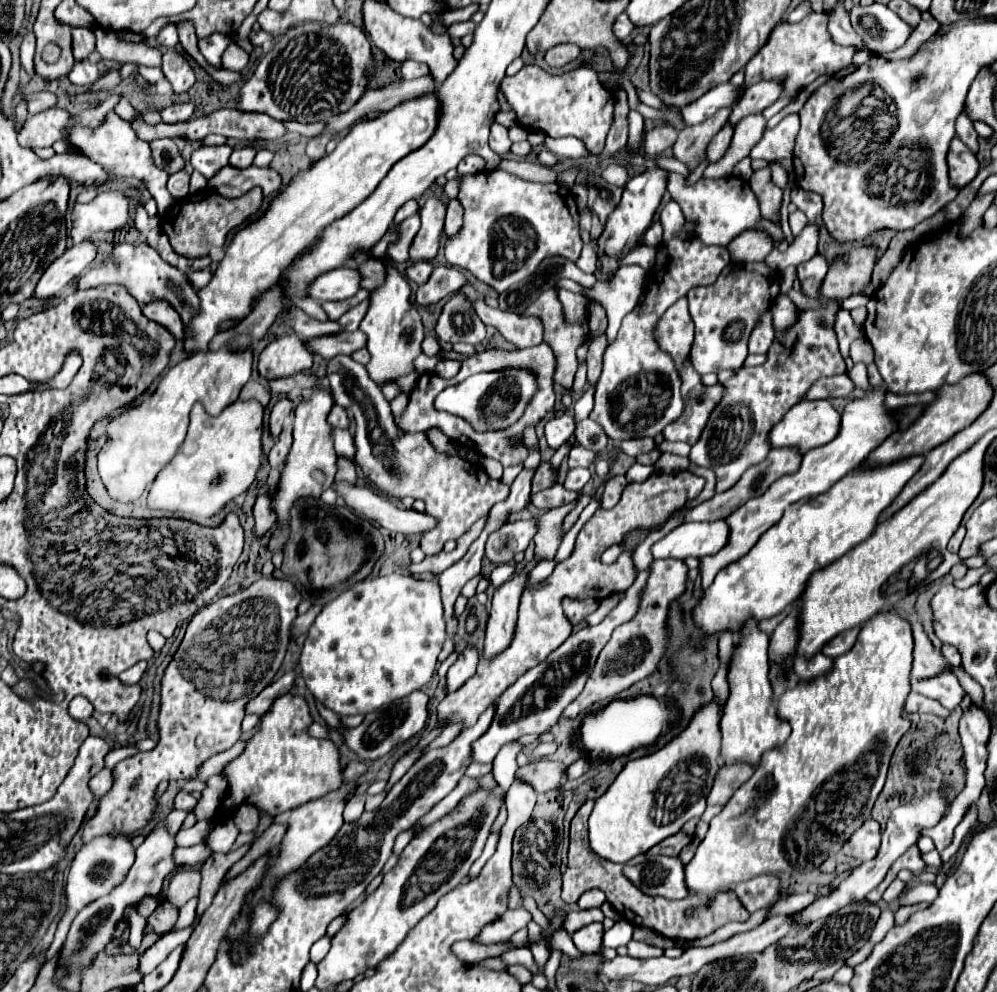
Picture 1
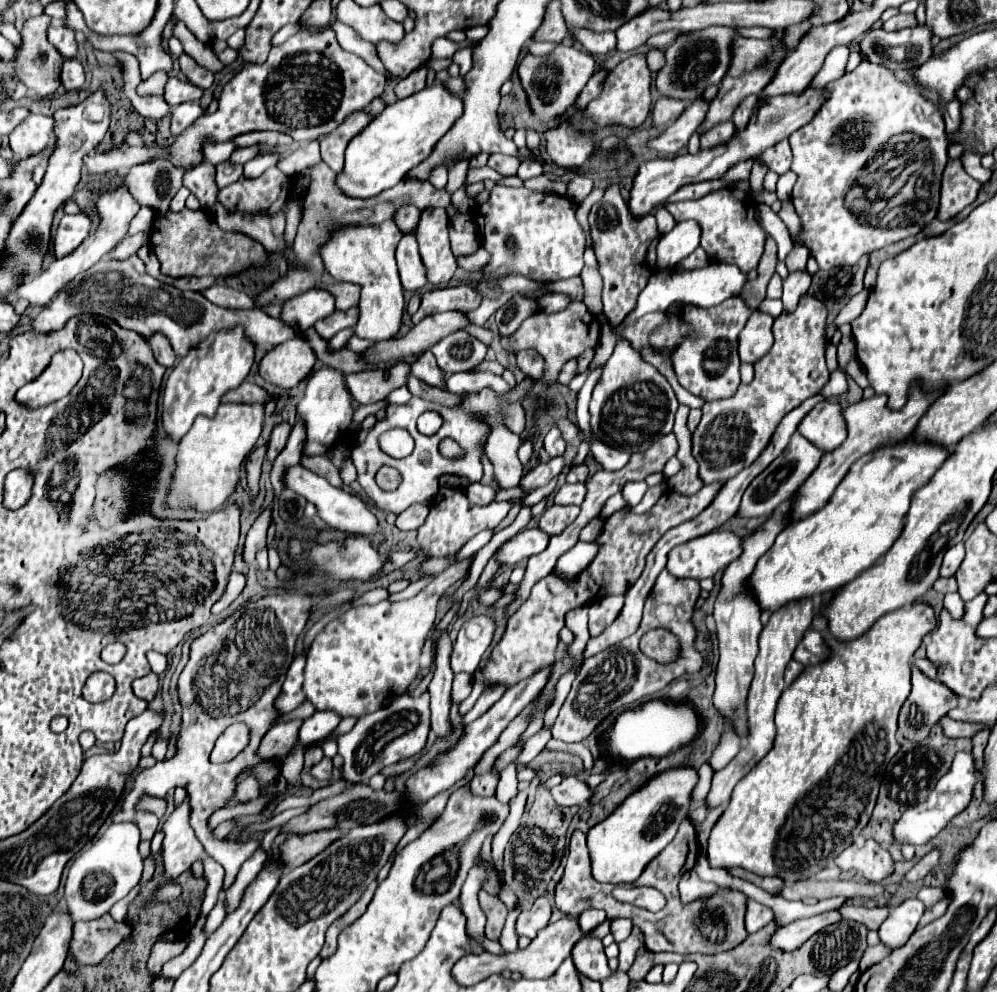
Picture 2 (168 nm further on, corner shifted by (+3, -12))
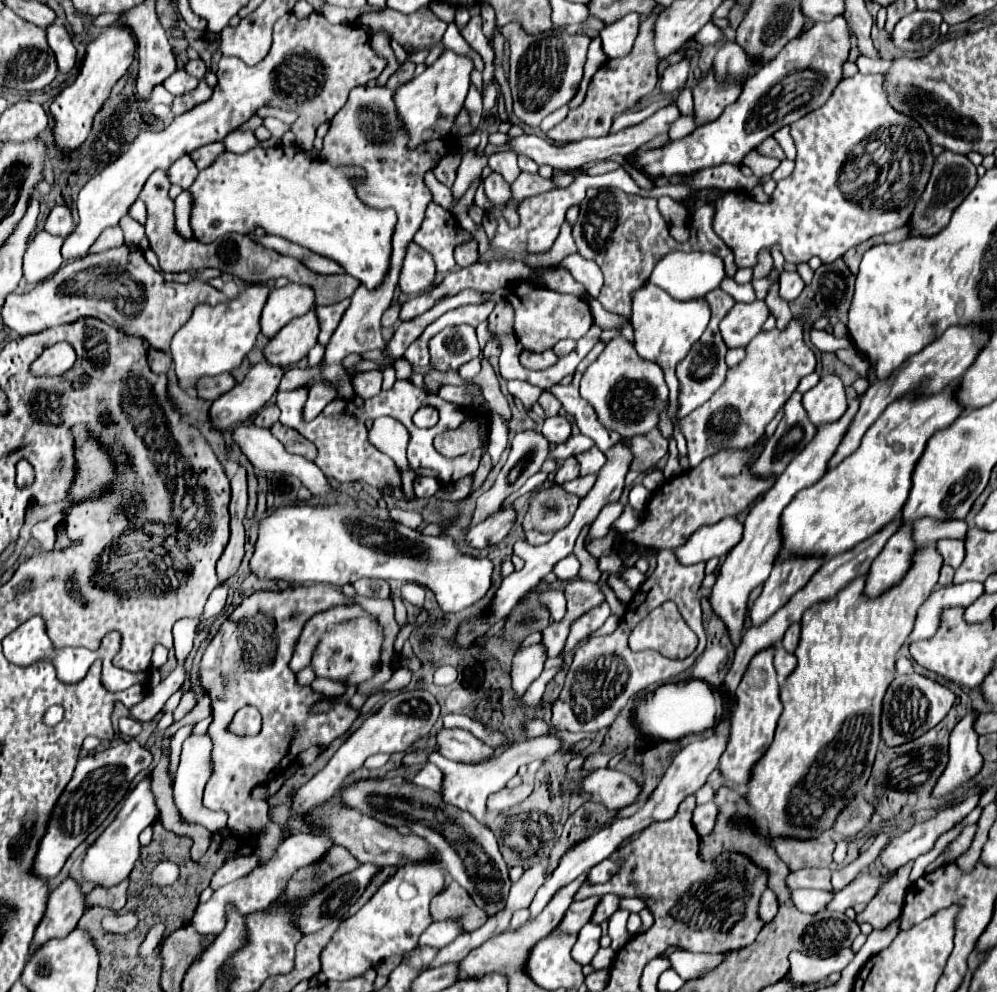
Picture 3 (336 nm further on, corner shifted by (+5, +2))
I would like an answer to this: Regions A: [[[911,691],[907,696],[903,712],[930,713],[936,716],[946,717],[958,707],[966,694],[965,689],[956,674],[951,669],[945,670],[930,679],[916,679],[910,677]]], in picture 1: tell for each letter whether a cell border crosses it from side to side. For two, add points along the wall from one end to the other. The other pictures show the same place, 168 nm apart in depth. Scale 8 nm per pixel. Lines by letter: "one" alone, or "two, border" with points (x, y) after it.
A: two, border (911, 691), (934, 698), (946, 709), (950, 710)

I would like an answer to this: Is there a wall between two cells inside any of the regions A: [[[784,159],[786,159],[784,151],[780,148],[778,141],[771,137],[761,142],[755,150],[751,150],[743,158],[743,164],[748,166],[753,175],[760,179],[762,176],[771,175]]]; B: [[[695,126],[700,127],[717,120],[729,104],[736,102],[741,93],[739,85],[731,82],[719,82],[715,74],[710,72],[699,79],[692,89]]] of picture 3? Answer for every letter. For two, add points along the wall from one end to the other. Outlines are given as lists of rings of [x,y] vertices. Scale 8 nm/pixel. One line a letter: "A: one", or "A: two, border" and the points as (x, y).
A: two, border (755, 148), (762, 155), (777, 158), (780, 161)
B: one

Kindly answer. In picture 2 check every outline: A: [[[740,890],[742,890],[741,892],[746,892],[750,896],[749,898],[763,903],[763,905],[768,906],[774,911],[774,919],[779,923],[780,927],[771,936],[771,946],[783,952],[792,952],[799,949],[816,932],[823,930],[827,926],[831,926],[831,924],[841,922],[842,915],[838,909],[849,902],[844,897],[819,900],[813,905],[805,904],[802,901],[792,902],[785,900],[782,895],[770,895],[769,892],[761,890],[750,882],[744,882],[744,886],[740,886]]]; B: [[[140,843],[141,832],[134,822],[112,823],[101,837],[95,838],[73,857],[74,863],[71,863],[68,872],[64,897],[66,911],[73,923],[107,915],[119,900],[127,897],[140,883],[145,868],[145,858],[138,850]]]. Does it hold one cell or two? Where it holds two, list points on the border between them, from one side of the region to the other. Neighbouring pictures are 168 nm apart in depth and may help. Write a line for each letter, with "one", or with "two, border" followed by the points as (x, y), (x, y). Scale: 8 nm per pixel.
A: two, border (837, 909), (832, 908), (808, 917), (794, 919), (780, 926)
B: one

